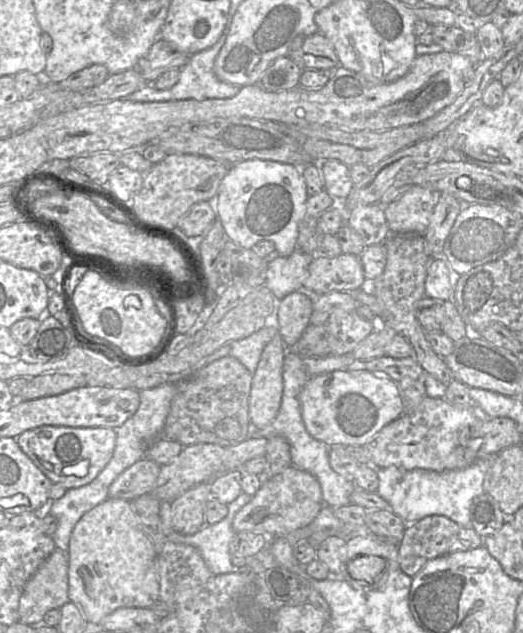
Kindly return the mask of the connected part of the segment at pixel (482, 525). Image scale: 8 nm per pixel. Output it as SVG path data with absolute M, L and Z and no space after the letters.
M487 492L473 498L470 506L470 518L473 529L481 538L497 532L507 521L507 516Z

